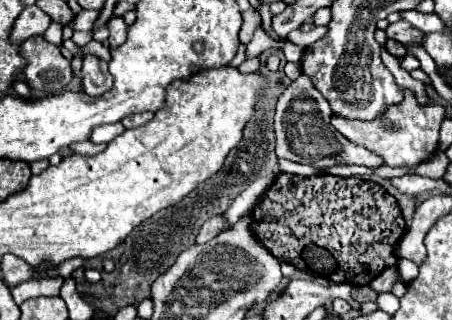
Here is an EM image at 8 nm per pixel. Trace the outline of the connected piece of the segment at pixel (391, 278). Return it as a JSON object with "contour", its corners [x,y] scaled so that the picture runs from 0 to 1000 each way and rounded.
{"contour":[[[858,834],[850,853],[841,853],[819,878],[819,897],[827,903],[827,916],[850,916],[850,909],[863,909],[876,878],[881,878],[881,841]]]}

